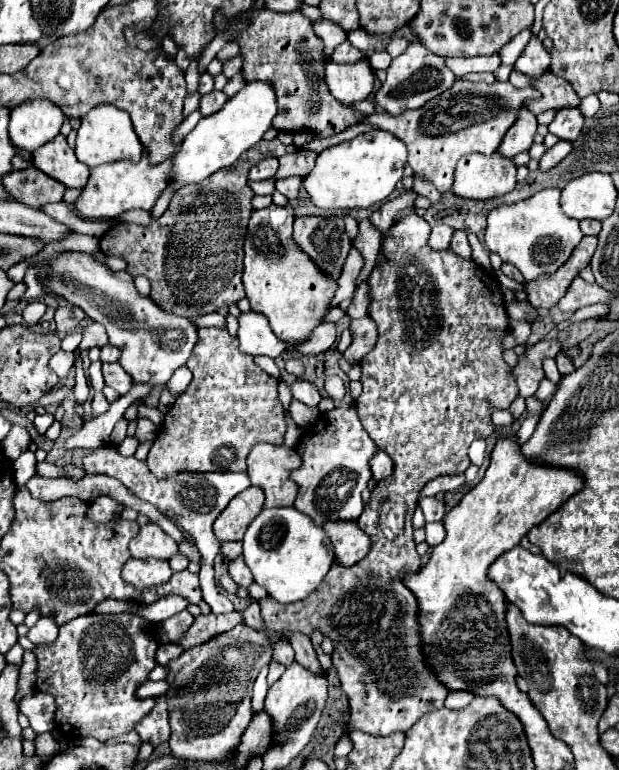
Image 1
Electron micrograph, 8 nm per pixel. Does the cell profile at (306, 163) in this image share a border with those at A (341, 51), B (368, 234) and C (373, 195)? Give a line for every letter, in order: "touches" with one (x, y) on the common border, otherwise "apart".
A: apart
B: apart
C: touches (312, 168)

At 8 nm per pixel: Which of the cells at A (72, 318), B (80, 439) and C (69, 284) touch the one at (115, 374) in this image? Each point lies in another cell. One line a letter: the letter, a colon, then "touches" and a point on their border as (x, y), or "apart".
A: apart
B: touches (127, 391)
C: touches (126, 372)

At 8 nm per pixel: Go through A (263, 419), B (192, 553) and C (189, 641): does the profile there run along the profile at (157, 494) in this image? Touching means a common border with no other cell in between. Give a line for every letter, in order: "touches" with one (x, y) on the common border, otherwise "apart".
A: touches (188, 471)
B: touches (197, 548)
C: touches (222, 613)

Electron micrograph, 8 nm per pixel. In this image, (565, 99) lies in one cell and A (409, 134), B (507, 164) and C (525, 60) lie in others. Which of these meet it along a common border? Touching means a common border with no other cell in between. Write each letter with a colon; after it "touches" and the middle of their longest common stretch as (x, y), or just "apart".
A: touches (527, 87)
B: apart
C: touches (530, 75)

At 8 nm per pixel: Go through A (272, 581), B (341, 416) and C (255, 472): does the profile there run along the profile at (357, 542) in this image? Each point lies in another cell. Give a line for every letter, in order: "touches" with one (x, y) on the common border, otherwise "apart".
A: touches (330, 542)
B: touches (339, 519)
C: apart

